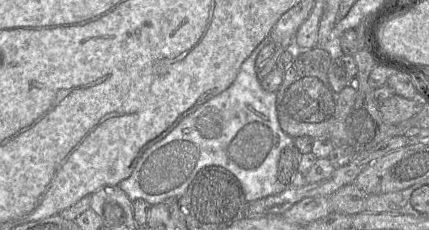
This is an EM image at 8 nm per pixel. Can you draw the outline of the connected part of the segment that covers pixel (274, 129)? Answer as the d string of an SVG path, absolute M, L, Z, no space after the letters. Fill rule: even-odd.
M270 35L242 63L236 79L225 91L188 114L172 132L144 152L132 174L118 184L131 201L142 199L153 206L178 199L185 194L196 174L210 166L224 168L230 179L241 186L248 203L287 189L287 186L277 179L277 167L282 151L287 146L294 145L294 138L281 129L276 108L276 92L268 92L262 88L255 66L259 53L269 42Z

